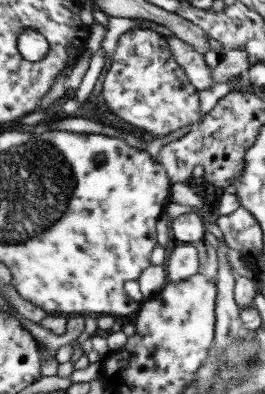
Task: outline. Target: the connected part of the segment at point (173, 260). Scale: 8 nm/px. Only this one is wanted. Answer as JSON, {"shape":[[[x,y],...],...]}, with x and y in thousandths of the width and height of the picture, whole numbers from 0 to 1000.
{"shape":[[[664,614],[630,660],[634,718],[675,718],[743,698],[751,675],[747,635],[732,622]]]}

